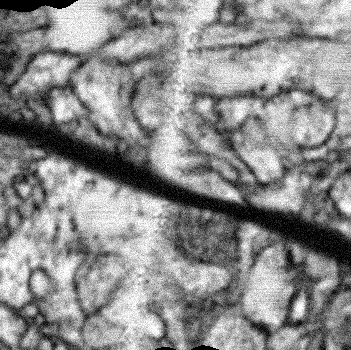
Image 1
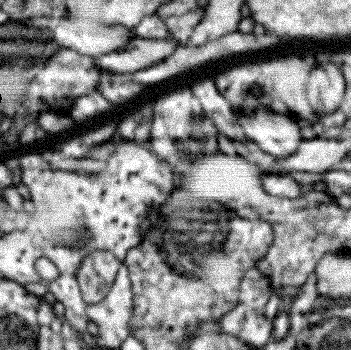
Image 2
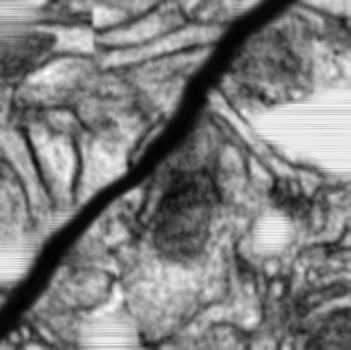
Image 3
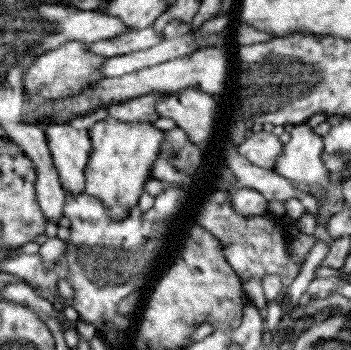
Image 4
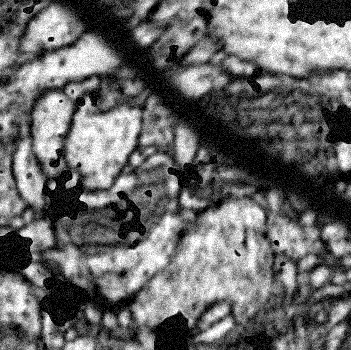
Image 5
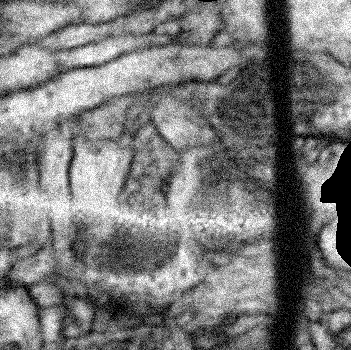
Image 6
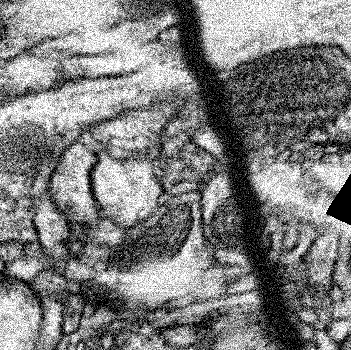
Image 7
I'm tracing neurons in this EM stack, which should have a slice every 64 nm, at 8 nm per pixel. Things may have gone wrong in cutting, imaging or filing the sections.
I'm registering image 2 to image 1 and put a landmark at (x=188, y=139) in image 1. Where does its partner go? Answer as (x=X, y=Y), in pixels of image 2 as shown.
(x=193, y=95)

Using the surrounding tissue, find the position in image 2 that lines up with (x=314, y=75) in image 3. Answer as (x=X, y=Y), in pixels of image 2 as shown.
(x=347, y=65)

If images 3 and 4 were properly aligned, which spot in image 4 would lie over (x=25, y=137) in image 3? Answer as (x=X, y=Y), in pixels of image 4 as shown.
(x=42, y=132)

